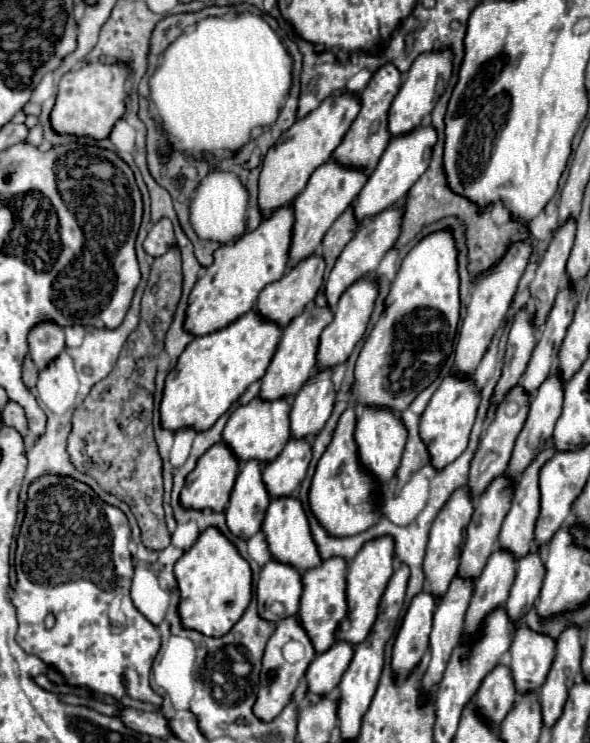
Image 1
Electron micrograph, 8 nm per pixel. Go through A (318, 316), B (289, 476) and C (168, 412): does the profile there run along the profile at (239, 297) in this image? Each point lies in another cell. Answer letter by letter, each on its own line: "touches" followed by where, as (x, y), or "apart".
A: apart
B: apart
C: touches (226, 325)

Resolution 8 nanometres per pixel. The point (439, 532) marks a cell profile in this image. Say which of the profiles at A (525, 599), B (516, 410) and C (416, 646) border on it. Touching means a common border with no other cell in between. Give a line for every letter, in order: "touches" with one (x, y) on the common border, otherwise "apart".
A: apart
B: touches (469, 491)
C: touches (431, 592)

